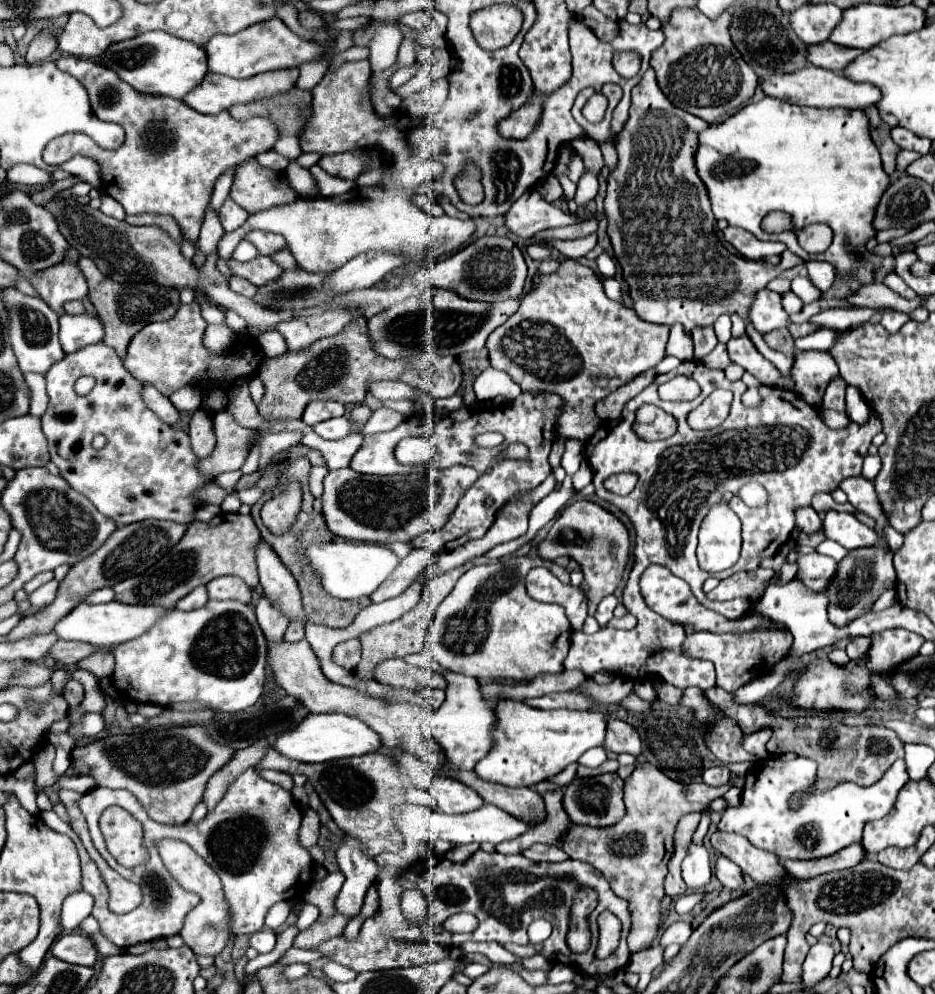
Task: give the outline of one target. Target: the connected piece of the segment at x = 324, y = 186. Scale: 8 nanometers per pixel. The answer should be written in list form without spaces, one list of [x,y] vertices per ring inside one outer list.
[[[318,165],[310,167],[310,175],[316,179],[316,187],[318,187],[318,195],[322,199],[332,199],[324,197],[336,197],[353,189],[353,181],[341,179],[332,175],[328,175],[324,169],[320,169]]]

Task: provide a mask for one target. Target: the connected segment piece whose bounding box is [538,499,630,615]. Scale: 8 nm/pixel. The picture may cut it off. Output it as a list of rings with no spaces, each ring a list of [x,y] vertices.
[[[578,499],[572,505],[568,505],[556,519],[556,525],[550,527],[548,537],[538,547],[538,553],[544,559],[556,559],[558,555],[568,555],[580,565],[588,581],[588,589],[582,589],[590,601],[588,613],[594,615],[598,603],[606,595],[612,595],[616,587],[622,583],[624,569],[630,561],[630,533],[616,515],[612,515],[598,503]]]

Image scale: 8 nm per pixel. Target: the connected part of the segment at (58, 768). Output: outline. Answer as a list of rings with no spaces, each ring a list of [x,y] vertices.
[[[56,747],[56,759],[54,759],[54,771],[62,775],[70,767],[70,753],[64,751],[64,747]]]

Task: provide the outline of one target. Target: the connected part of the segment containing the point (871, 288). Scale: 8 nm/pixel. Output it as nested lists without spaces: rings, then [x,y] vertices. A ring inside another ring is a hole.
[[[862,285],[856,293],[848,295],[846,301],[854,307],[888,307],[896,311],[912,311],[918,305],[918,299],[906,301],[900,299],[894,291],[890,291],[886,285]]]

